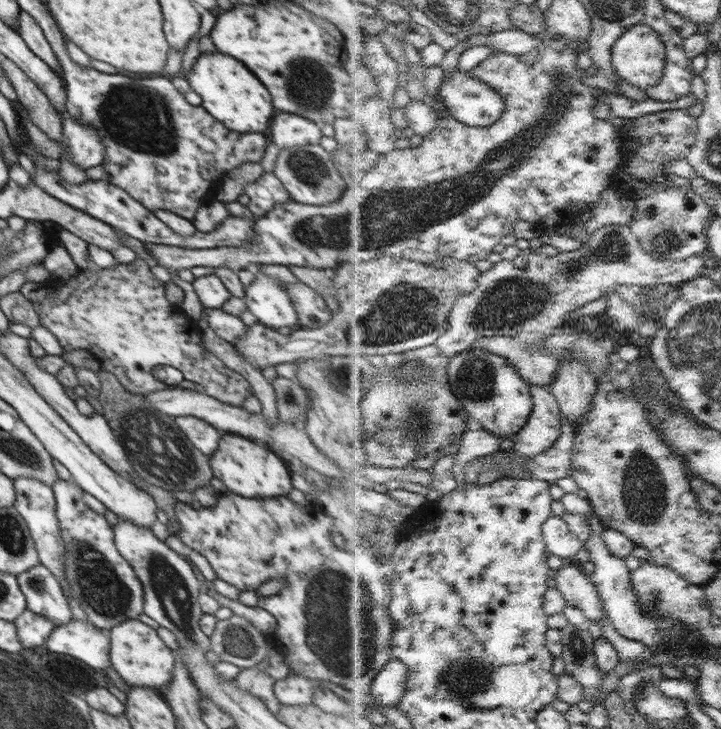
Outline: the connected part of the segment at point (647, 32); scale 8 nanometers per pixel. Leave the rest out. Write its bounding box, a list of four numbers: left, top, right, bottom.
[613,24,667,90]

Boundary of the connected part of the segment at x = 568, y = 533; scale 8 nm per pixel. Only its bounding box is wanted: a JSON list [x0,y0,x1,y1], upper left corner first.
[544,515,586,560]

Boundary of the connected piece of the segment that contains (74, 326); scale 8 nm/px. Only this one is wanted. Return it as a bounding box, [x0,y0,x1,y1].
[34,256,254,407]

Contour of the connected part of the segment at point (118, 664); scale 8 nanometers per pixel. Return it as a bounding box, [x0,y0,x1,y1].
[107,620,176,690]

